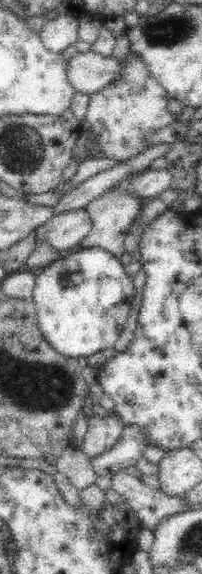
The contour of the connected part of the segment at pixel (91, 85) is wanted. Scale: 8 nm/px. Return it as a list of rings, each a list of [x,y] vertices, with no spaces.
[[[77,51],[66,61],[68,82],[84,94],[91,95],[104,88],[121,71],[121,63],[92,51]]]

